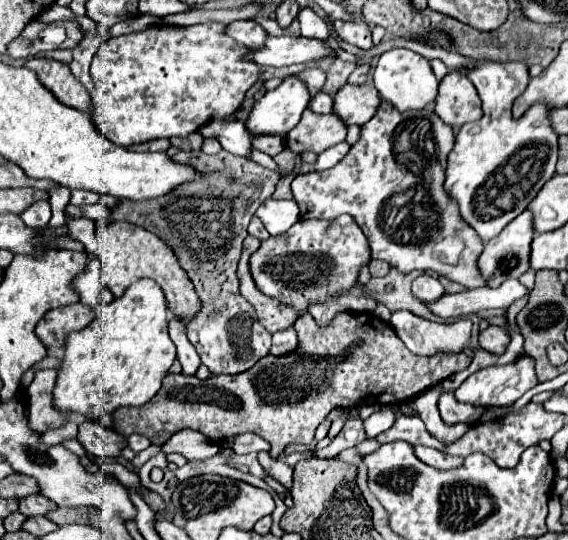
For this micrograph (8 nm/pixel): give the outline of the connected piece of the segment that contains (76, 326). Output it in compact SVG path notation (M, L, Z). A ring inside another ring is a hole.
M76 302L64 308L56 308L46 312L46 316L38 322L36 334L40 336L46 348L62 348L66 334L72 330L82 330L94 318L94 308L84 308L84 304Z

